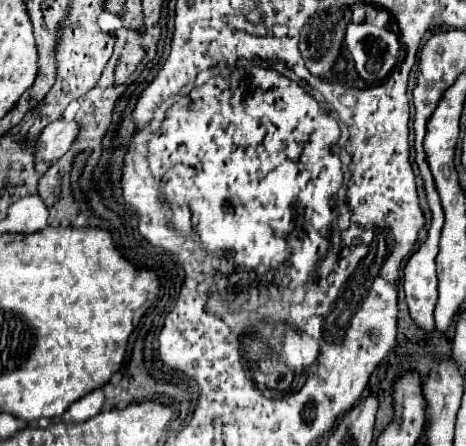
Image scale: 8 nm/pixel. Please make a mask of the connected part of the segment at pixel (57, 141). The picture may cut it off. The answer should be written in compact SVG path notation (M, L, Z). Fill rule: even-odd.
M56 120L38 138L38 150L36 158L56 162L60 156L64 156L72 142L76 140L80 132L80 124L76 120Z

